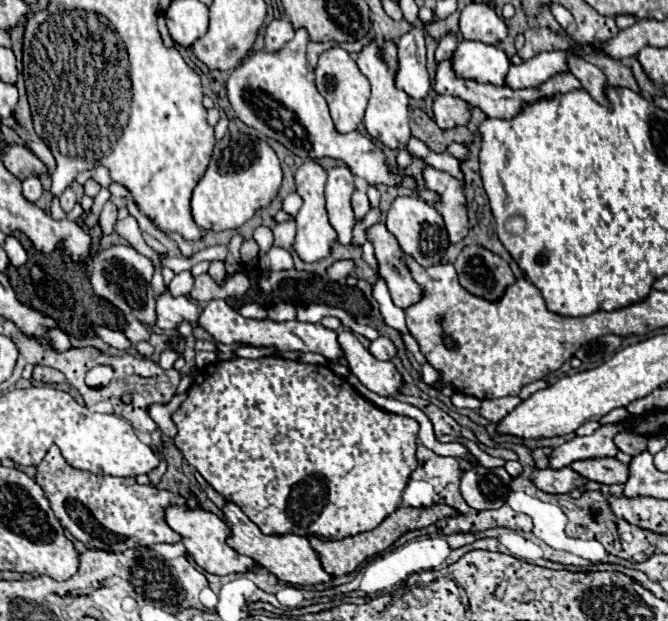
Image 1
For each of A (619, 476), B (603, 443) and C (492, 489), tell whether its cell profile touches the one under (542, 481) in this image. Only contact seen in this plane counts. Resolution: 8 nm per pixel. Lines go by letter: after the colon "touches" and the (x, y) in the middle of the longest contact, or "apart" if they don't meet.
A: touches (575, 471)
B: touches (558, 468)
C: apart

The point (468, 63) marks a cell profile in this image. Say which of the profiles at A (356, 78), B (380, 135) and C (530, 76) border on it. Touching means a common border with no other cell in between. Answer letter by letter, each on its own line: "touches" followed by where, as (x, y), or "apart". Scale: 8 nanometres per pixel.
A: apart
B: apart
C: touches (507, 74)

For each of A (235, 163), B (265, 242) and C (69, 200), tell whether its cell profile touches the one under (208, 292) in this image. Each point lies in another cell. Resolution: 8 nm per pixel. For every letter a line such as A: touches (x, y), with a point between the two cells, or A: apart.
A: apart
B: apart
C: apart

